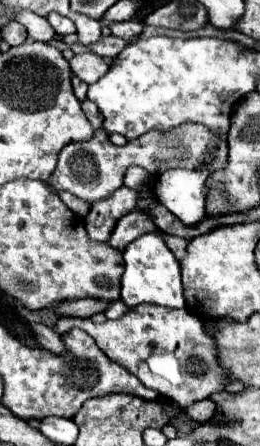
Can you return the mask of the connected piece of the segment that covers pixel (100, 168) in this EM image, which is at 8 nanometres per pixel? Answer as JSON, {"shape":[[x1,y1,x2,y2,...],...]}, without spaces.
{"shape":[[184,124,164,136,154,130,136,140,130,140,126,146,114,146,106,130,98,128,90,140,70,142,66,148,60,150,58,168,50,174,48,186,52,186,54,192,64,192,64,190,74,192,74,196,94,204,96,200,108,198,114,190,122,186,122,178,128,166,142,166,156,176,160,176,168,168,194,170,206,160,208,152,214,150,216,144,218,144,216,136,208,132,206,126,202,124]]}

